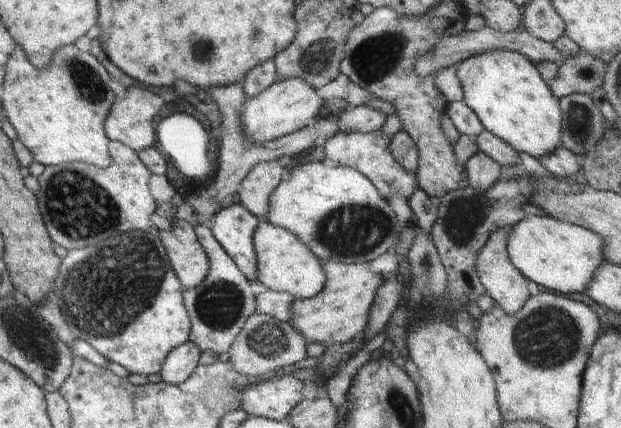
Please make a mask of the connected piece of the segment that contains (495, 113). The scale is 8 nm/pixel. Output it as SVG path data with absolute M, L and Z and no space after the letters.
M504 49L482 51L459 62L456 73L464 93L464 102L477 114L485 130L501 138L518 153L523 151L538 159L541 156L552 155L559 148L563 109L559 109L560 103L557 103L555 95L551 95L552 91L549 91L549 87L541 79L541 73L524 54Z

